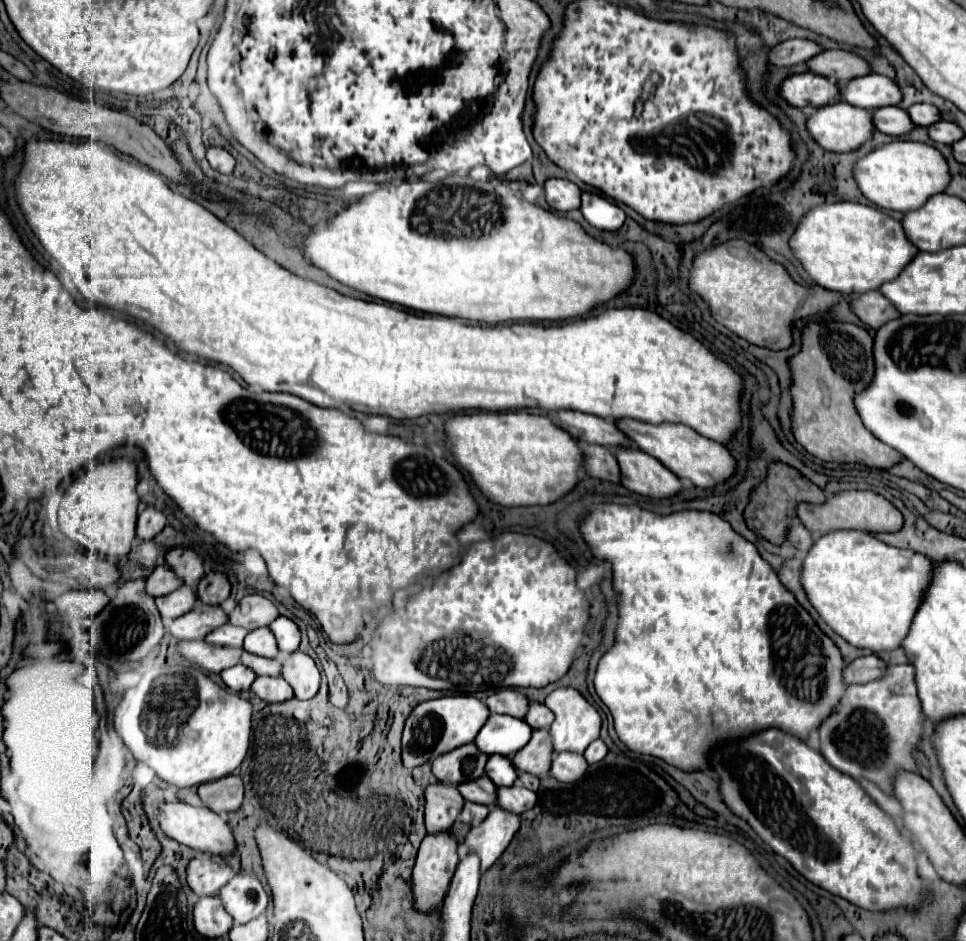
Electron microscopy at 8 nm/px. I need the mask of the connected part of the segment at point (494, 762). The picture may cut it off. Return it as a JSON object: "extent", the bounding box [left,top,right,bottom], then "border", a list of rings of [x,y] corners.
{"extent":[486,754,516,786],"border":[[[494,754],[488,760],[486,766],[486,776],[496,784],[496,786],[512,786],[516,780],[516,768],[506,756]]]}

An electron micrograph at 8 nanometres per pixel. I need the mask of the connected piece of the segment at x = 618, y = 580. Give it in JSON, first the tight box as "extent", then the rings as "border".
{"extent":[580,504,846,770],"border":[[[596,504],[590,506],[586,516],[580,520],[580,534],[588,544],[590,552],[598,560],[606,560],[612,566],[612,586],[618,594],[618,622],[614,632],[612,648],[600,658],[594,688],[600,700],[608,706],[618,738],[632,750],[640,754],[650,754],[666,760],[680,770],[708,770],[706,754],[722,738],[740,738],[742,734],[752,734],[764,728],[782,728],[788,734],[806,740],[810,730],[818,728],[824,718],[828,718],[832,706],[842,698],[846,684],[842,682],[842,656],[834,642],[822,634],[814,624],[810,614],[796,602],[796,598],[782,586],[772,566],[760,558],[756,546],[740,536],[726,520],[714,512],[702,510],[682,510],[672,514],[654,514],[640,506],[624,504]]]}

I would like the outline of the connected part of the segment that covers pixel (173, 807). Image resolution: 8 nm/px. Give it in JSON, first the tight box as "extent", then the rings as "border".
{"extent":[156,802,234,856],"border":[[[162,802],[156,808],[156,820],[160,824],[160,830],[166,836],[170,836],[176,842],[190,846],[194,850],[210,852],[216,856],[222,856],[222,854],[228,854],[234,850],[234,838],[232,838],[230,826],[216,812],[212,812],[206,806],[198,808],[198,806],[190,806],[184,802]]]}

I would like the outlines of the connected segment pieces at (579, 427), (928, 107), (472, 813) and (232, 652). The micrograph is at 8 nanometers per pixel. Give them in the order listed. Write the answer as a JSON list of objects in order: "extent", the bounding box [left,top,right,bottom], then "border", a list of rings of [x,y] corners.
[{"extent":[548,410,628,448],"border":[[[556,410],[556,412],[550,412],[548,416],[556,426],[570,432],[572,438],[576,440],[584,440],[590,444],[602,444],[608,448],[622,446],[624,442],[628,444],[628,438],[616,428],[614,422],[606,418],[598,418],[598,416],[574,412],[574,410]]]},{"extent":[908,104,940,126],"border":[[[912,104],[908,108],[908,116],[916,126],[930,126],[940,120],[938,108],[932,104]]]},{"extent":[460,802,488,826],"border":[[[466,802],[460,812],[460,820],[470,826],[478,826],[486,816],[488,816],[488,806],[474,804],[474,802]]]},{"extent":[178,640,240,672],"border":[[[192,640],[192,642],[180,642],[178,644],[178,654],[200,666],[204,672],[222,672],[230,666],[236,666],[240,662],[240,648],[224,648],[224,646],[214,646],[204,640]]]}]

